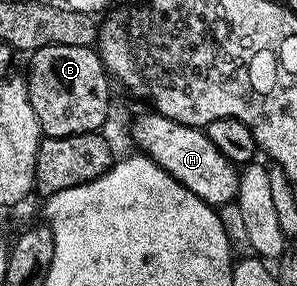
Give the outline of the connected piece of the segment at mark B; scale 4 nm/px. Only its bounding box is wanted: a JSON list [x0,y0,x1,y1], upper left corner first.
[25,45,113,137]

